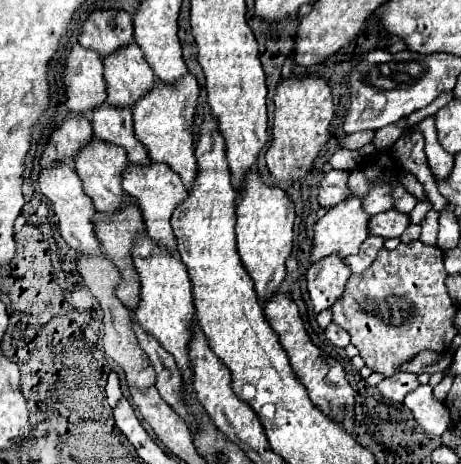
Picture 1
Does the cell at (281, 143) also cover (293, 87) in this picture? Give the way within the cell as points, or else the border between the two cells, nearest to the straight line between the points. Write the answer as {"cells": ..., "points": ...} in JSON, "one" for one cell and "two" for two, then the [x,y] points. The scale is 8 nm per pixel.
{"cells":"one","points":[[280,121],[289,108]]}

